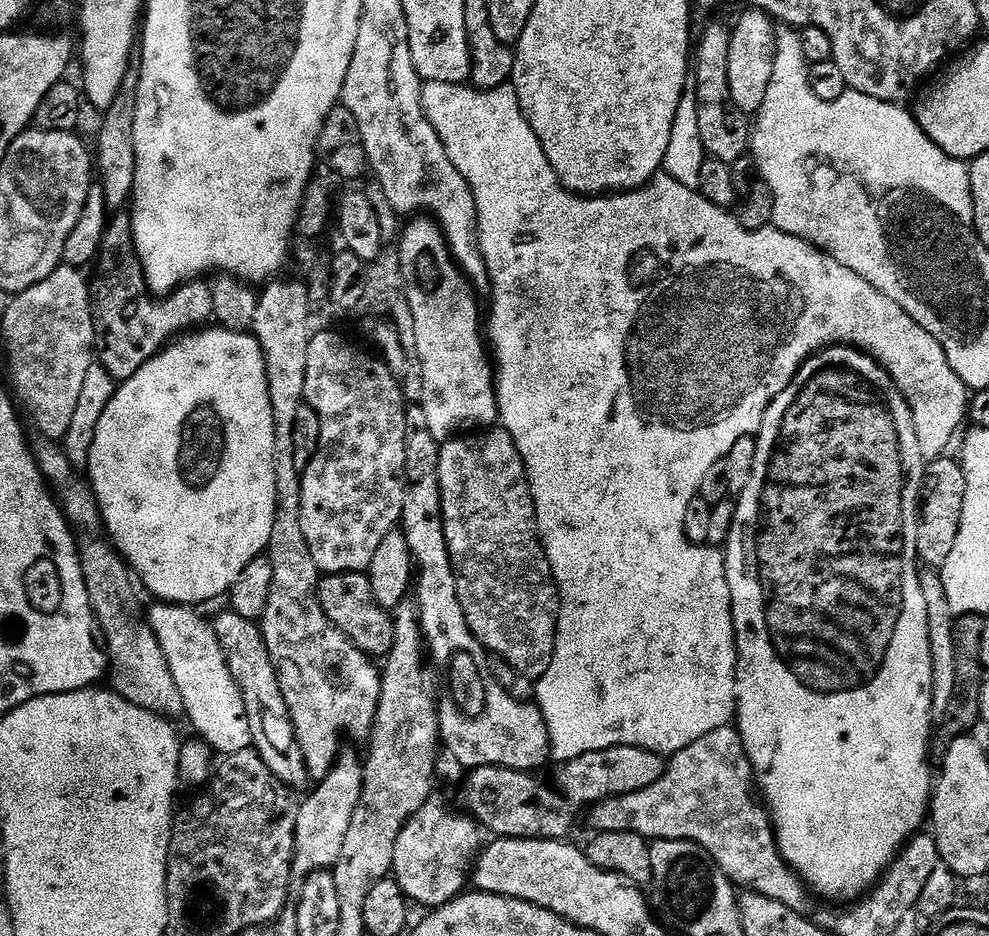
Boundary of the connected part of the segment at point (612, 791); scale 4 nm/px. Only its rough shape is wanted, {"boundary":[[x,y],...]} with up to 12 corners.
{"boundary":[[622,746],[561,767],[569,805],[595,806],[654,786],[661,753]]}

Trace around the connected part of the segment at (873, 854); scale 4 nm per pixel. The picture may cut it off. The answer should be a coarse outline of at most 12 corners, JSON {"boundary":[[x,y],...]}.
{"boundary":[[851,346],[762,418],[724,568],[785,864],[925,827],[926,461]]}

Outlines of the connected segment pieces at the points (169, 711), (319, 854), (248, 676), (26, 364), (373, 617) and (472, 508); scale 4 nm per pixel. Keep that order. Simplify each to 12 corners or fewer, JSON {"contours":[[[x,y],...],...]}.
{"contours":[[[107,539],[80,565],[111,687],[164,719],[184,703],[132,572]],[[345,751],[299,805],[292,879],[338,862],[364,785]],[[225,610],[214,629],[256,755],[309,783],[261,625]],[[61,266],[4,312],[15,399],[63,441],[94,363],[92,294]],[[365,573],[325,575],[328,621],[372,658],[392,649],[394,620]],[[503,427],[440,444],[468,628],[529,682],[560,598]]]}

